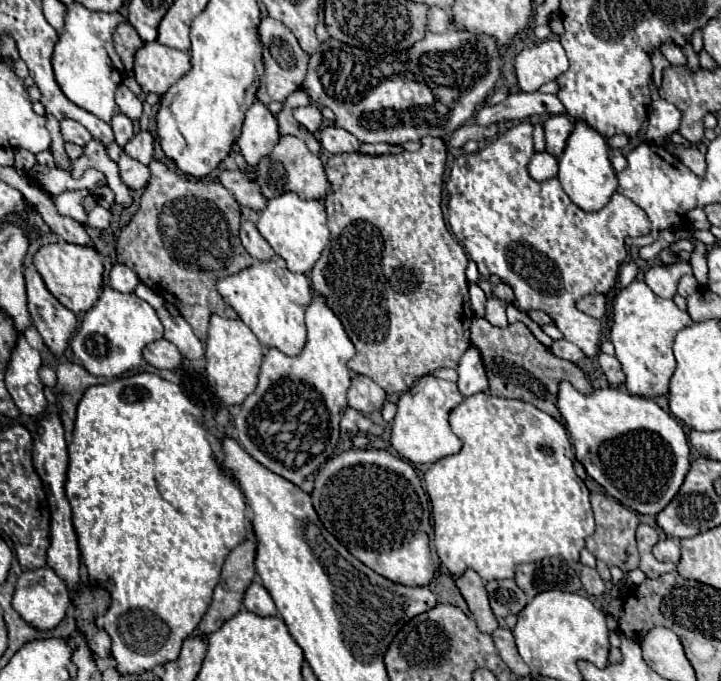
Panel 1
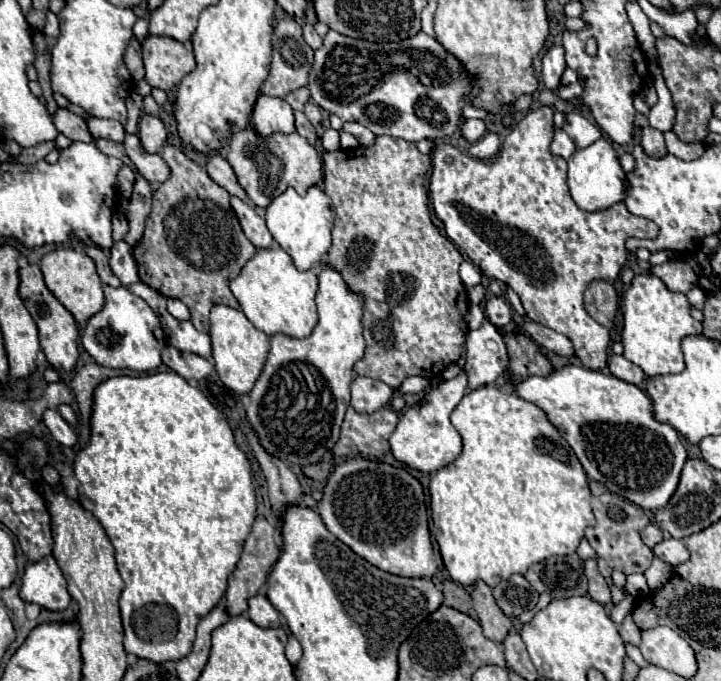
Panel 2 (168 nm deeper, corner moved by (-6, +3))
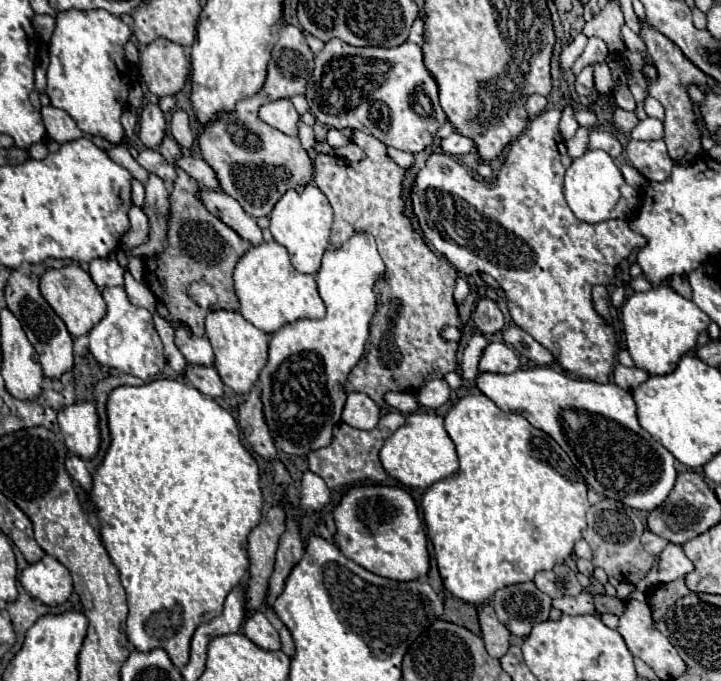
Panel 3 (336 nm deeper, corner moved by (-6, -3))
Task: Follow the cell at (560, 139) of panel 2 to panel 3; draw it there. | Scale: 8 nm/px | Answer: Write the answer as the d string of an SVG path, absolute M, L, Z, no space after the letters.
M578 128L578 132L566 140L566 148L568 148L568 156L570 158L578 158L586 152L586 140L588 140L588 128Z

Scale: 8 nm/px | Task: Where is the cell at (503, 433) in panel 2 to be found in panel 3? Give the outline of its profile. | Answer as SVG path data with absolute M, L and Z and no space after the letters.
M484 394L464 396L444 416L444 424L456 444L460 468L426 490L422 498L424 522L448 592L464 602L482 604L498 588L528 582L536 572L562 564L574 552L574 544L586 528L586 512L590 508L586 482L568 454L546 432L534 428L518 412L500 410Z

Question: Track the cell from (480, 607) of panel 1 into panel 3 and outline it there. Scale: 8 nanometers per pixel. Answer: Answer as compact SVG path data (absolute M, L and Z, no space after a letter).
M484 604L480 608L480 628L482 638L486 642L486 650L494 658L502 658L510 648L510 630L496 618L492 604Z

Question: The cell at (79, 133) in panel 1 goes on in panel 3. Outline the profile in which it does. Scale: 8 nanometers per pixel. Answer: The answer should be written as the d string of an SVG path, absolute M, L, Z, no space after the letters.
M54 106L42 108L42 118L44 118L44 124L46 124L48 136L52 140L56 140L58 144L78 140L78 138L84 136L84 132L78 128L78 124L72 120L72 116L62 112L60 108L54 108Z

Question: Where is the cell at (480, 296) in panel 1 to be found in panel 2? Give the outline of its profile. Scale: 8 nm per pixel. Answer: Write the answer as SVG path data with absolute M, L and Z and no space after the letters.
M490 320L466 334L466 366L470 388L492 384L508 366L508 350L502 334Z

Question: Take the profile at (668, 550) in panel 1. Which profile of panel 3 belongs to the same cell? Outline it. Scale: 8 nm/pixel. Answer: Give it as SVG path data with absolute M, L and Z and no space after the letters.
M668 544L660 556L656 558L656 566L652 568L652 572L646 576L646 580L652 584L652 586L658 586L658 584L668 584L676 578L684 578L688 572L692 572L694 566L692 562L686 558L682 546L676 546L676 544Z

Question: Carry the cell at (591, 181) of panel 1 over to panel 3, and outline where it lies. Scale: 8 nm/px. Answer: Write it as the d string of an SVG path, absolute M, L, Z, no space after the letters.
M588 150L586 154L582 154L570 164L570 168L566 170L566 180L564 180L564 196L566 196L570 210L580 220L590 222L590 224L596 224L608 218L628 220L630 216L634 216L634 212L638 212L638 200L640 200L638 190L634 190L625 182L620 168L616 168L614 160L604 150Z

